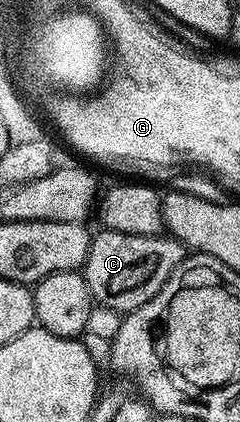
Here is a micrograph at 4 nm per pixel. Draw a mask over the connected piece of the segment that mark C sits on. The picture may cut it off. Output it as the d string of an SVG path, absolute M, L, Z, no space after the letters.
M103 228L101 232L95 232L90 238L84 276L91 298L99 306L110 308L119 315L131 313L133 309L148 303L148 299L152 299L152 295L164 287L172 271L176 271L176 267L188 255L186 246L169 235L145 237L108 228Z

